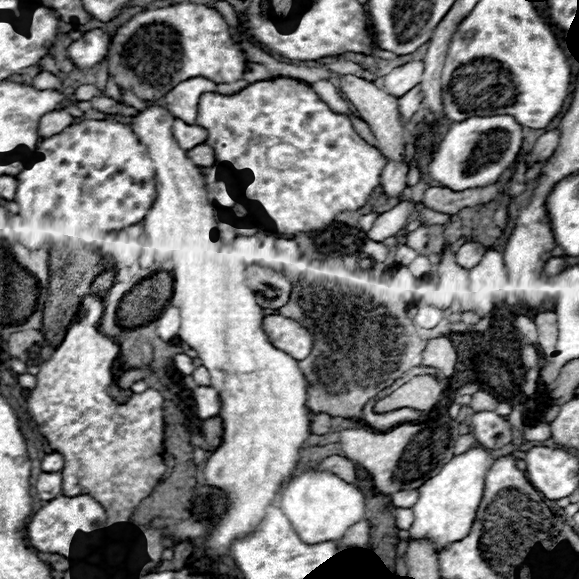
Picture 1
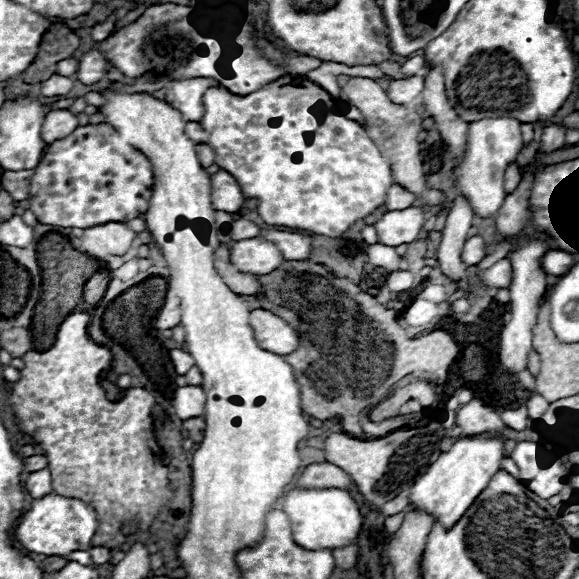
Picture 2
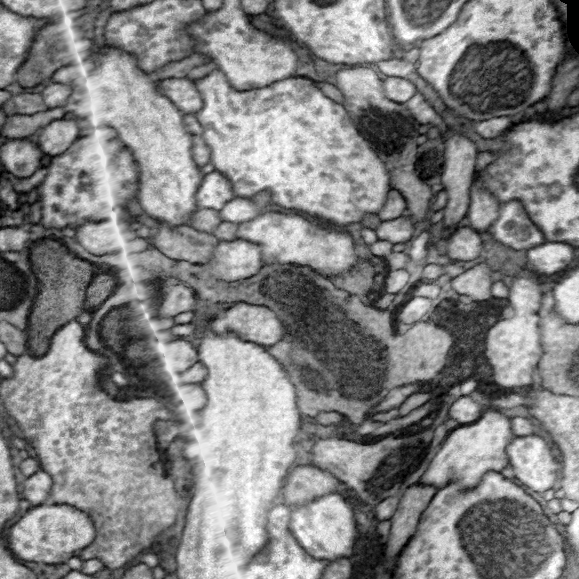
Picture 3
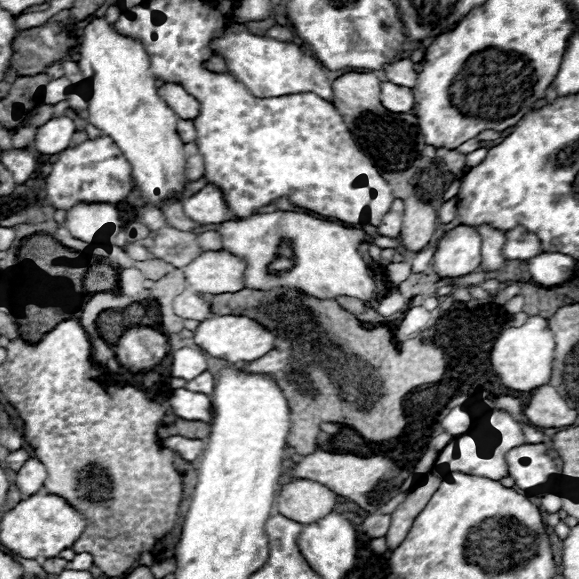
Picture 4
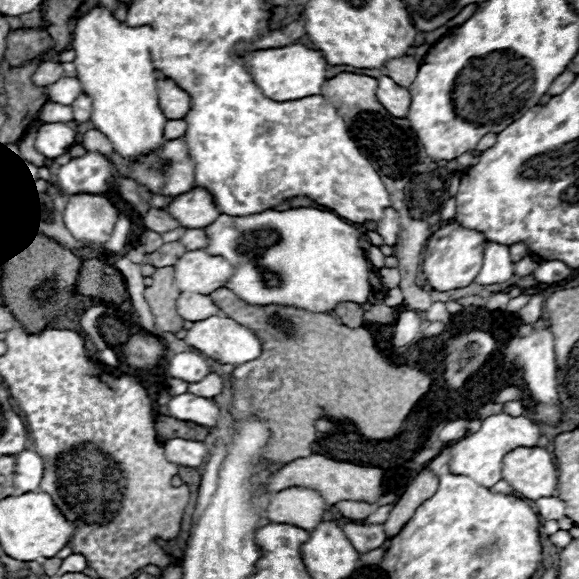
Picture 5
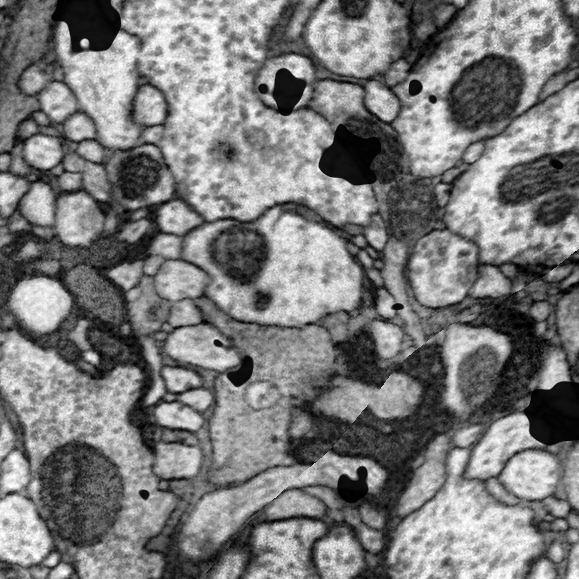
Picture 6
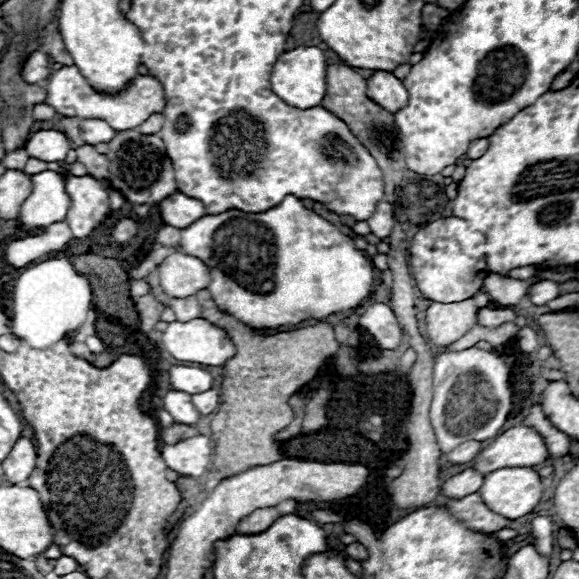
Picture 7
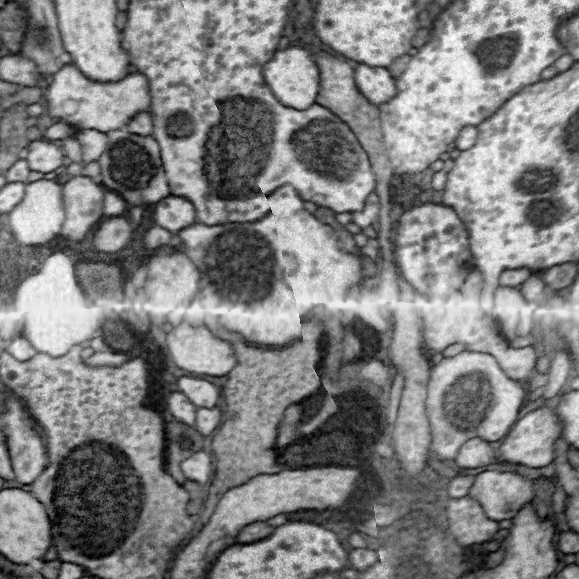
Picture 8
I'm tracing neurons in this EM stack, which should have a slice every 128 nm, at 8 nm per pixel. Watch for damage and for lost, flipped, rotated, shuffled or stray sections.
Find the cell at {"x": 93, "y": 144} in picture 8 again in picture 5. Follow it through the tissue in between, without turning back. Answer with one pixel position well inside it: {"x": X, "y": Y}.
{"x": 83, "y": 105}

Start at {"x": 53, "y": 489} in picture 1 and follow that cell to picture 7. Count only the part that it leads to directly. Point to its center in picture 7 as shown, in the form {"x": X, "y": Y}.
{"x": 23, "y": 460}

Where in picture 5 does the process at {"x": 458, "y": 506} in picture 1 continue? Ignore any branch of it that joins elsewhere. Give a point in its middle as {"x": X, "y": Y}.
{"x": 479, "y": 455}

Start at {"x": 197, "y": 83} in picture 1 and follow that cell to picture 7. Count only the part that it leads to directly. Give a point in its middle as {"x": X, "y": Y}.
{"x": 70, "y": 94}

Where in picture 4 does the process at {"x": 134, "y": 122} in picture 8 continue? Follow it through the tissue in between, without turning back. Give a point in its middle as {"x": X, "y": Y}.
{"x": 186, "y": 128}

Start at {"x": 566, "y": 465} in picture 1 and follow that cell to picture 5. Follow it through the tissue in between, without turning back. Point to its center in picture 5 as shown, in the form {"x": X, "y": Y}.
{"x": 531, "y": 472}

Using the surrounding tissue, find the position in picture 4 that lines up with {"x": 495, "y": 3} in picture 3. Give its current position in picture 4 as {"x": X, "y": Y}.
{"x": 497, "y": 9}

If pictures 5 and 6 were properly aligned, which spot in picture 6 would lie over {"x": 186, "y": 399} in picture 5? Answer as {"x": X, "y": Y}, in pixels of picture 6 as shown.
{"x": 177, "y": 406}

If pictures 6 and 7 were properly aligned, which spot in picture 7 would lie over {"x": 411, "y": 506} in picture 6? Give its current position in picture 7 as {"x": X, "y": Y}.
{"x": 402, "y": 513}

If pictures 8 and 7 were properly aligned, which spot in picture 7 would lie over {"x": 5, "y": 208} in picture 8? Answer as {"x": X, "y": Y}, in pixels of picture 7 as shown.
{"x": 8, "y": 201}

